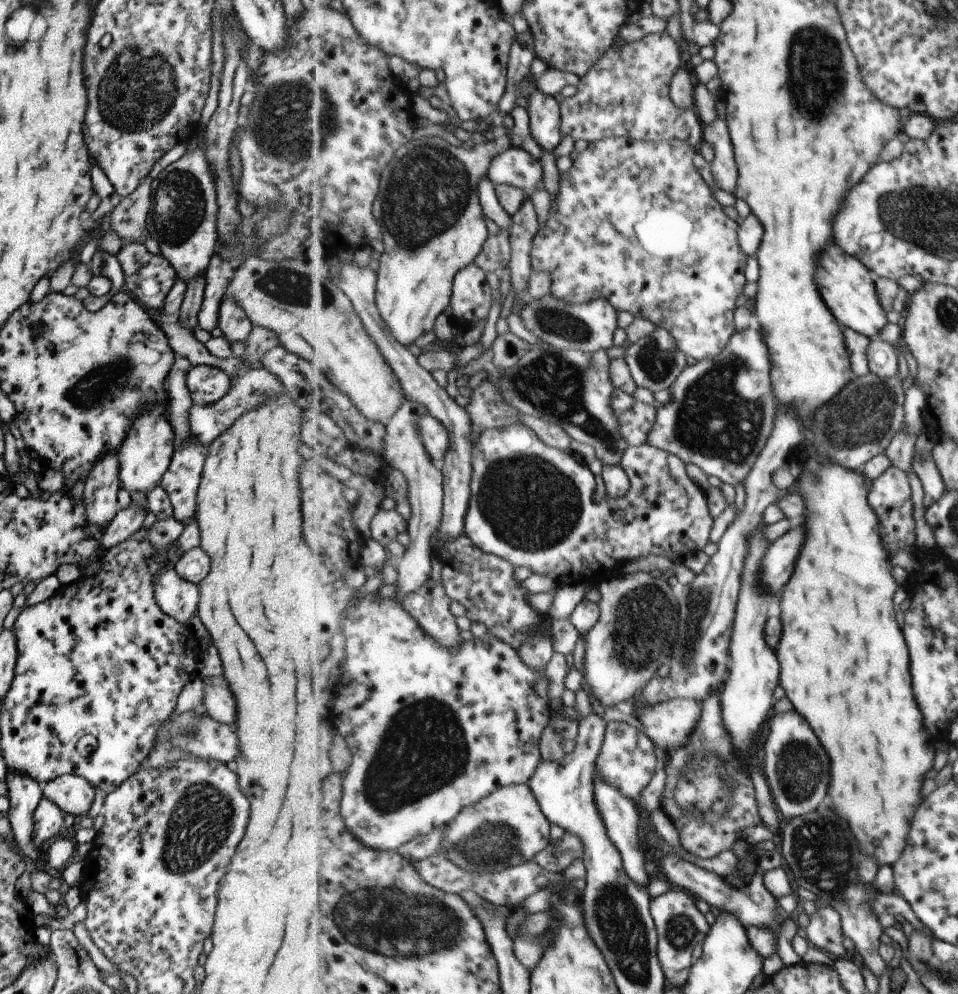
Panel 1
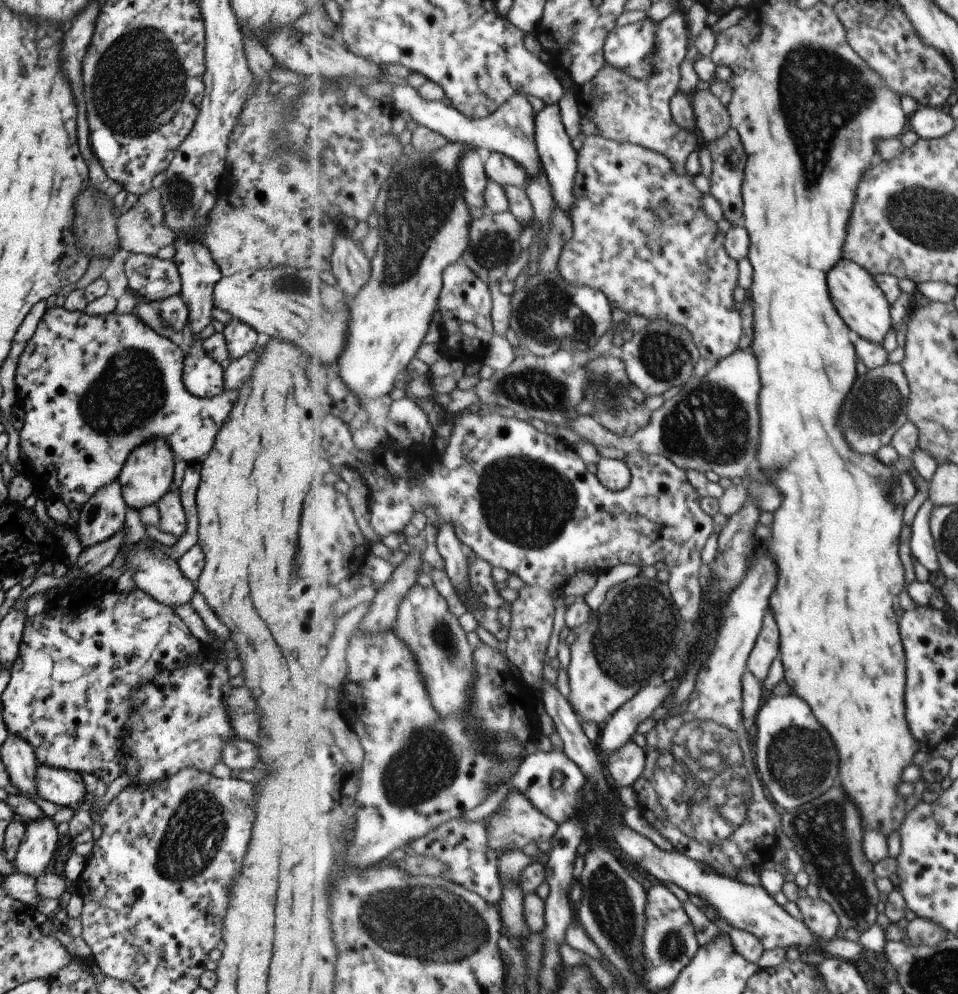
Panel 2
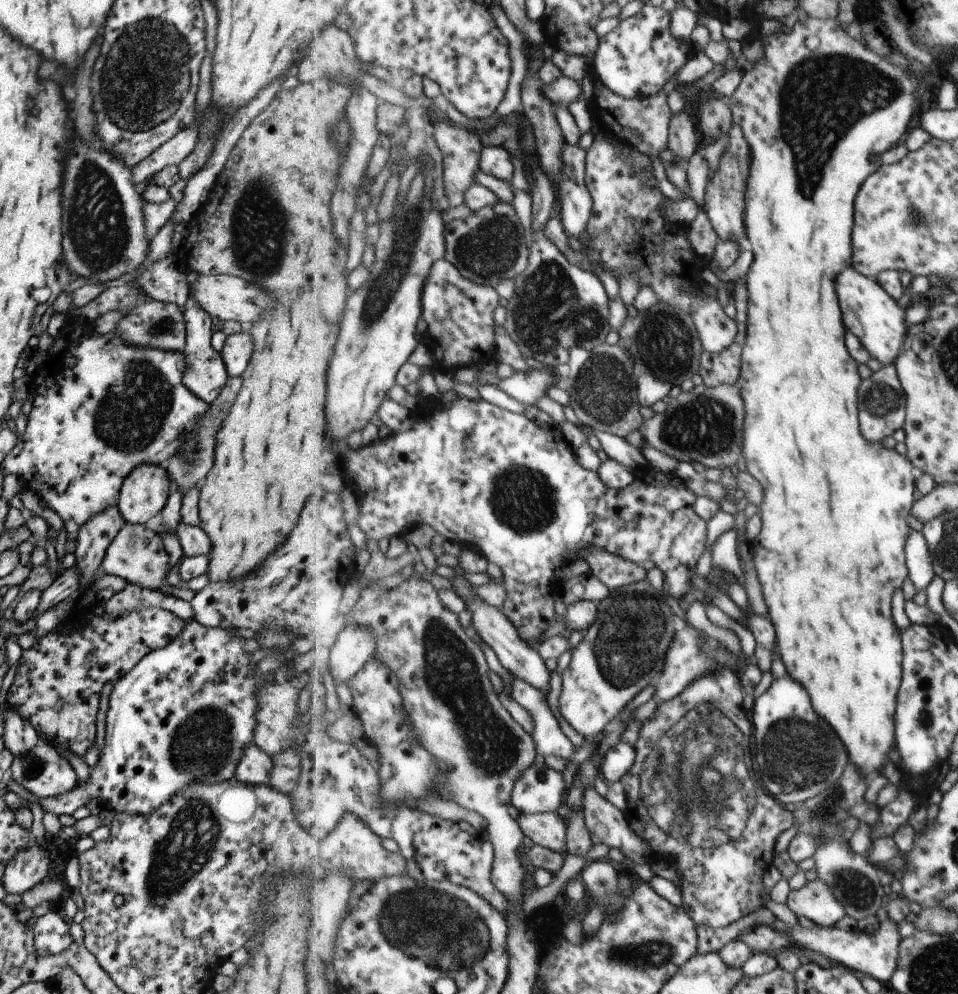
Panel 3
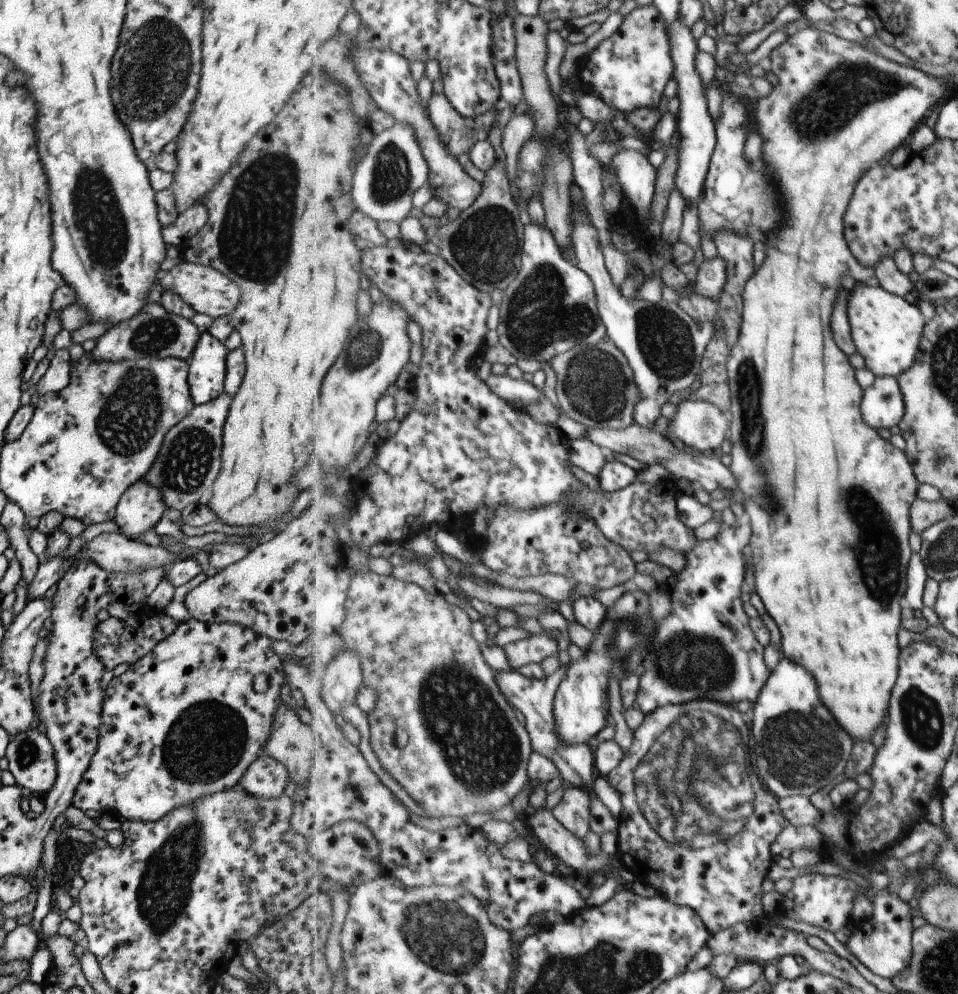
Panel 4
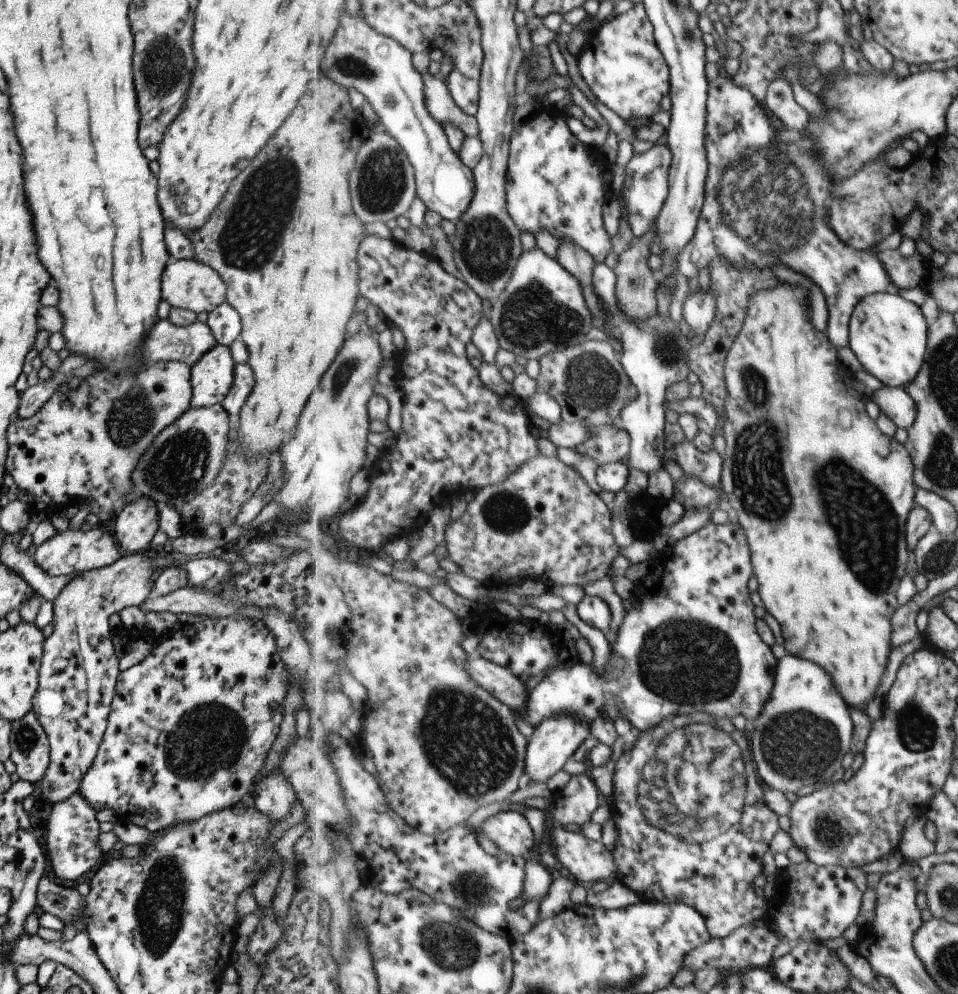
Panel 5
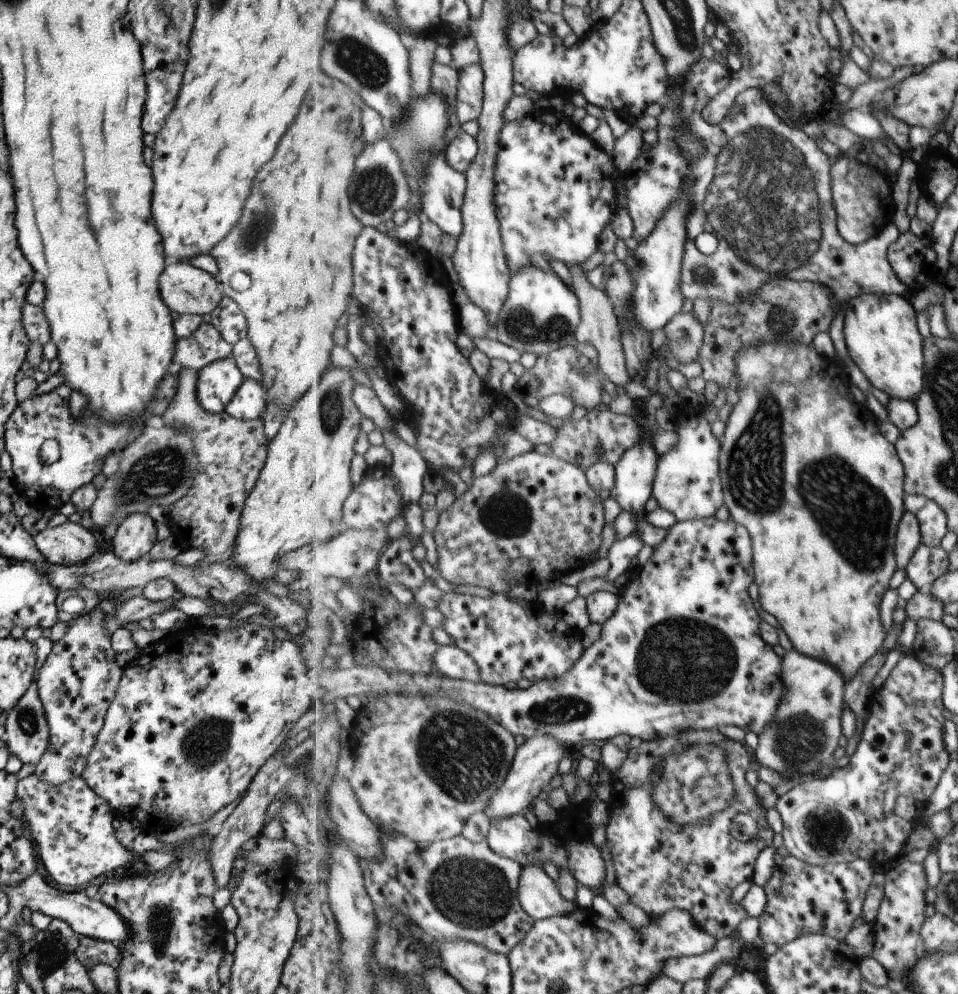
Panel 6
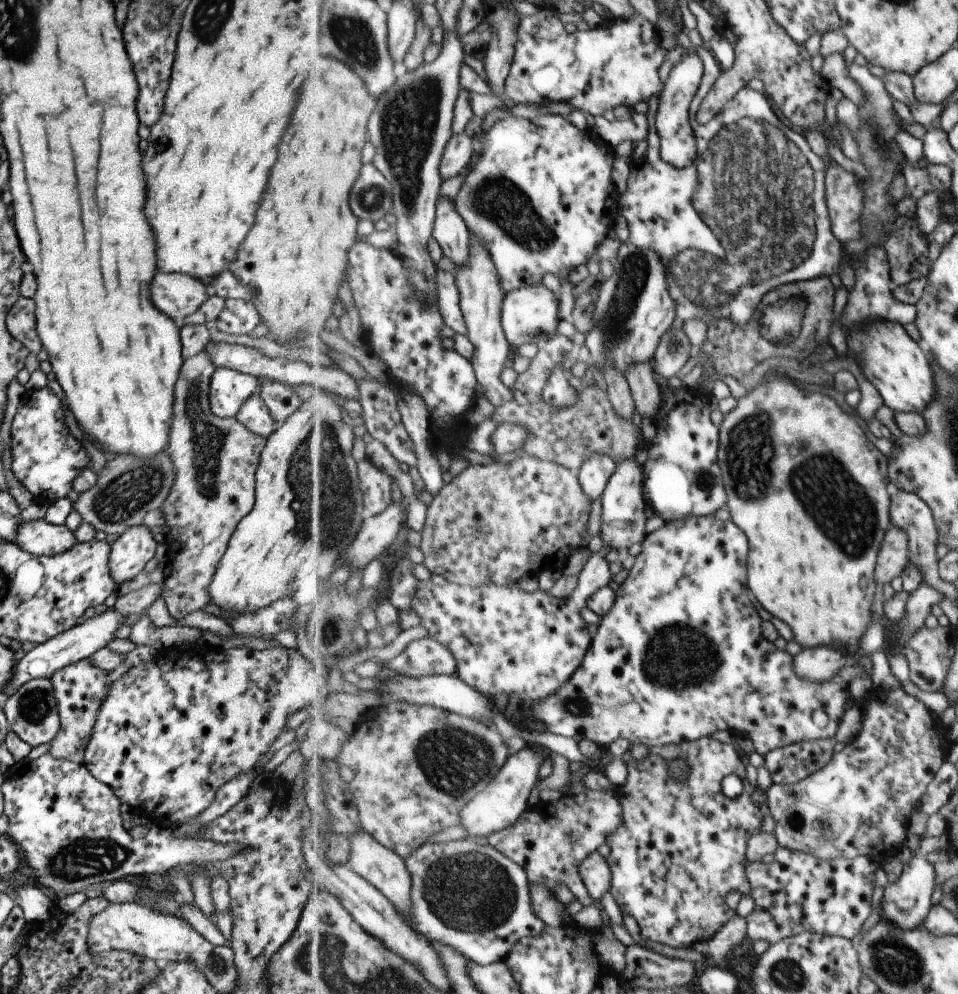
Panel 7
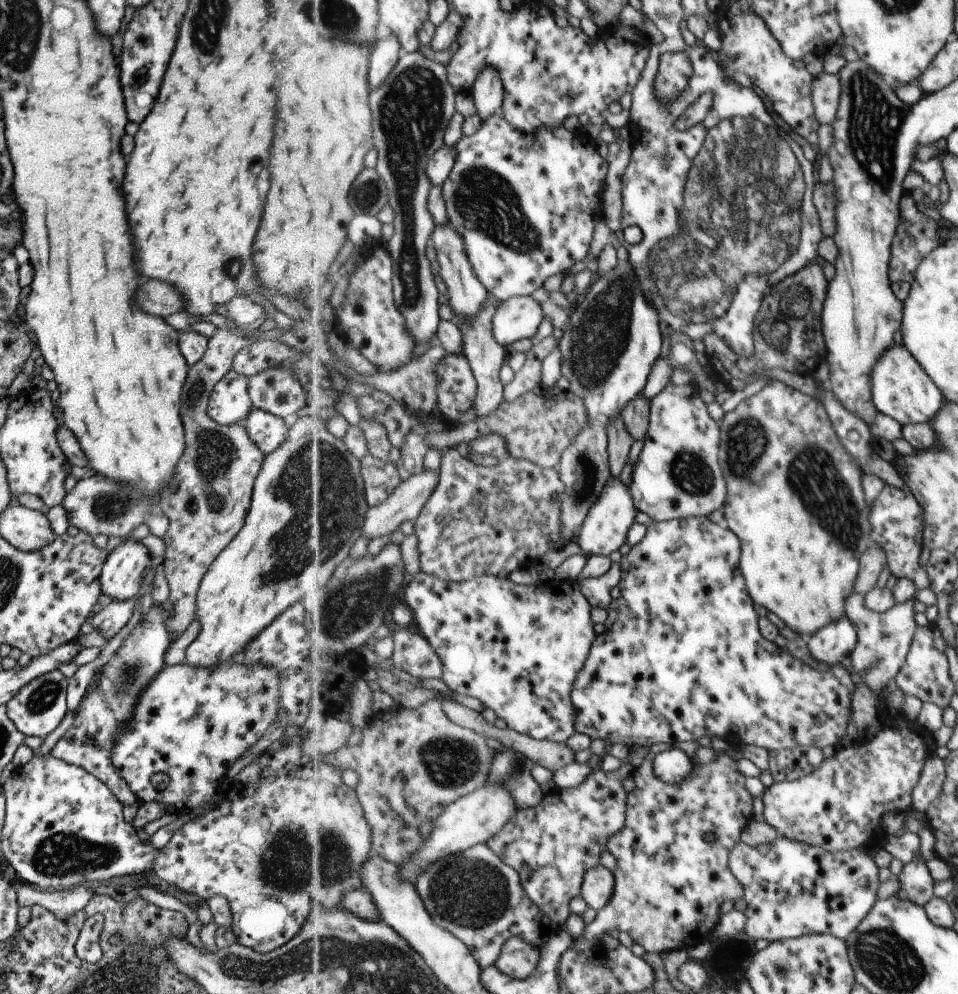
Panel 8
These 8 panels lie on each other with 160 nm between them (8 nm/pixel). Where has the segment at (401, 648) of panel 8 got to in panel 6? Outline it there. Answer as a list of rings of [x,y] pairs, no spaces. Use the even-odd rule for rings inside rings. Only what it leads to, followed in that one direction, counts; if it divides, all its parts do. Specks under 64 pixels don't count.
[[[442,646],[434,655],[434,661],[441,673],[472,683],[483,682],[477,661],[457,646]]]

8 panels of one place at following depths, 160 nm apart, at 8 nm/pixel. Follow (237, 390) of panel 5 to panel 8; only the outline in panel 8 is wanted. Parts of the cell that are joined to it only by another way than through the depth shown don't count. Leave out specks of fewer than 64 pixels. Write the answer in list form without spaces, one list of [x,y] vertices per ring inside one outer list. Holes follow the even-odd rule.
[[[251,409],[243,420],[249,440],[264,454],[275,450],[286,437],[288,421],[262,411]]]

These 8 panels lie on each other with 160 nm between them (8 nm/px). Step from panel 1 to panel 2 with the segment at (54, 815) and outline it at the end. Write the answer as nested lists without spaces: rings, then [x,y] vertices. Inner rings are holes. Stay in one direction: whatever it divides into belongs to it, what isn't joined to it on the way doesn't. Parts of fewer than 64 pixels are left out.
[[[45,815],[25,822],[24,827],[21,842],[11,863],[15,866],[15,873],[37,876],[43,873],[58,848],[58,833],[51,817]]]

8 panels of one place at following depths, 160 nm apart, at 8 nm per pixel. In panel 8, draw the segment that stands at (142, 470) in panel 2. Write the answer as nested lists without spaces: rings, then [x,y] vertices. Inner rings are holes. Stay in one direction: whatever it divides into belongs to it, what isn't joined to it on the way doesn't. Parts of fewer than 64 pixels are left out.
[[[126,538],[106,556],[99,573],[102,594],[113,601],[137,597],[145,572],[151,568],[151,555],[141,541]]]

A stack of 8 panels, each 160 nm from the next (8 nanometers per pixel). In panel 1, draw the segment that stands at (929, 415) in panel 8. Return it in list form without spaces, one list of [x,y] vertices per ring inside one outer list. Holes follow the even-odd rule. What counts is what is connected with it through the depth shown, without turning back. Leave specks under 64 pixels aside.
[[[835,240],[827,245],[821,256],[823,258],[817,266],[819,270],[815,274],[815,282],[819,284],[821,296],[831,308],[831,312],[838,318],[841,325],[848,326],[871,339],[877,336],[879,330],[887,324],[887,311],[879,300],[875,274],[857,257],[851,253],[845,253]]]

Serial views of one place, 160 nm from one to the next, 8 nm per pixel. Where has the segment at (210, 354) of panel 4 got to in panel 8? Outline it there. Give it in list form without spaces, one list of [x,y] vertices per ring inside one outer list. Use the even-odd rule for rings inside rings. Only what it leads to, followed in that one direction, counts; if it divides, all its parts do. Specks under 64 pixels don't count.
[[[229,369],[221,380],[214,384],[208,396],[207,414],[220,425],[243,423],[247,413],[252,409],[247,392],[248,380]]]

